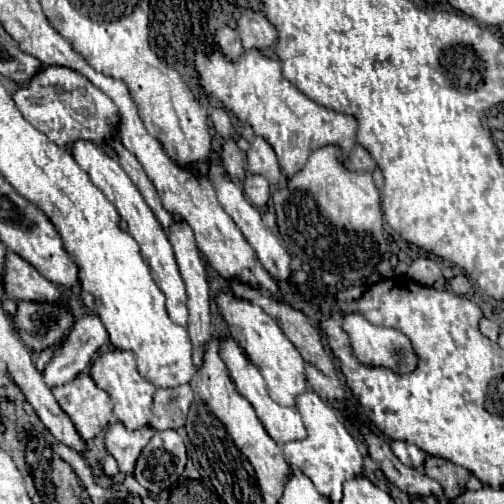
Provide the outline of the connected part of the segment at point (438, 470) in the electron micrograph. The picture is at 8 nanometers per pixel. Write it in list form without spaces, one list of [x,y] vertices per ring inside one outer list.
[[[428,457],[428,463],[424,463],[426,475],[436,479],[448,501],[456,499],[458,495],[462,495],[466,491],[466,483],[470,479],[470,471],[464,467],[458,467],[442,457]]]

